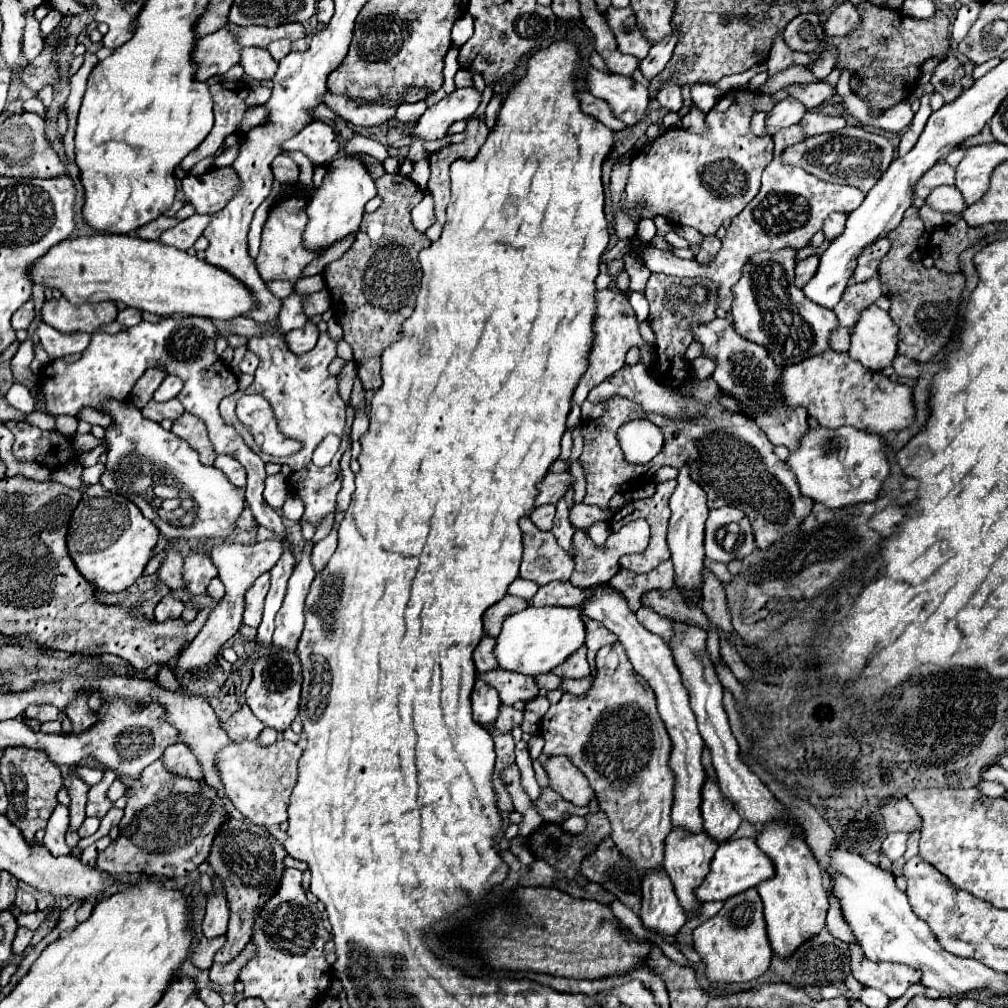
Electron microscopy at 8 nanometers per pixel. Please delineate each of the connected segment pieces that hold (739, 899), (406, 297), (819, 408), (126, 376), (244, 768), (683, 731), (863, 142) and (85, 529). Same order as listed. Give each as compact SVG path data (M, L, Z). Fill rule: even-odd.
M748 889L730 897L718 915L706 919L694 929L694 949L706 965L706 979L710 983L746 983L758 979L770 967L772 947L766 937L766 921L762 915L762 899L756 889Z
M400 173L382 175L376 179L376 189L382 197L382 205L374 213L364 215L352 247L324 269L334 319L344 329L344 341L354 351L354 361L364 389L372 391L382 385L382 351L402 337L402 323L412 315L422 277L418 253L430 245L428 237L418 233L410 221L412 207L416 207L424 197L422 189L410 177Z
M828 349L822 357L808 357L798 365L784 367L780 391L788 405L806 407L808 415L816 417L820 425L830 429L852 425L866 433L886 435L914 423L912 389L890 381L878 371L864 369L858 361L850 359L848 353Z
M164 317L160 323L138 323L134 327L128 327L124 331L120 331L118 335L108 335L108 333L94 333L90 345L86 347L86 351L82 353L82 357L76 363L66 363L62 359L54 359L50 361L42 373L40 373L40 391L44 395L44 405L46 405L46 413L50 415L72 415L78 417L78 413L84 407L90 409L104 409L108 399L114 401L128 401L130 391L134 387L134 383L144 375L144 371L148 367L154 367L158 361L172 361L172 373L180 375L180 379L184 381L184 389L180 391L180 401L184 405L184 409L196 417L200 417L210 433L210 441L216 449L216 453L222 455L230 455L236 457L246 473L248 473L248 485L246 485L246 501L250 503L250 509L254 513L254 519L274 531L282 541L286 541L286 553L282 553L282 557L278 559L278 563L270 569L272 575L272 585L270 591L266 595L266 607L264 607L264 617L262 623L258 627L258 635L256 635L256 643L260 645L272 645L272 633L274 633L274 617L276 611L282 605L282 599L286 595L286 583L288 577L294 569L294 553L290 549L290 541L288 541L288 531L280 519L280 515L266 505L262 491L264 491L264 479L266 479L266 471L264 471L264 461L244 443L244 439L238 435L238 431L234 427L228 427L220 413L218 413L218 405L222 401L222 397L228 397L232 393L238 391L238 387L228 387L224 383L224 379L220 377L220 371L224 371L226 367L222 365L220 357L214 353L214 337L216 325L214 323L206 323L206 319L202 317L184 317L180 321L172 319L172 317Z
M278 739L274 745L260 747L256 741L242 741L242 743L230 743L226 749L220 749L216 753L216 769L218 777L224 785L226 797L234 803L234 807L250 819L254 825L270 827L280 825L288 819L288 799L296 785L296 765L302 757L302 749L286 739Z
M598 585L598 589L592 589L596 595L592 599L586 601L584 605L584 613L594 619L600 621L606 629L610 629L618 641L624 645L628 659L634 665L634 671L638 675L642 675L648 685L652 687L652 691L656 693L656 701L658 701L658 713L660 719L666 725L666 731L670 735L672 741L672 751L670 751L670 769L674 771L674 803L672 803L672 827L682 827L688 833L702 833L702 815L700 815L700 801L702 801L702 785L706 781L706 773L704 767L700 763L700 753L702 753L702 737L698 733L696 727L696 717L690 709L690 701L688 701L688 693L682 685L680 679L680 671L672 659L672 651L668 647L668 643L650 633L648 629L644 629L636 615L628 609L626 597L616 591L612 585Z
M844 127L838 133L824 133L808 137L798 145L792 145L782 153L782 163L798 165L806 169L806 173L816 175L822 181L838 183L838 185L856 185L860 191L868 193L872 185L882 177L888 165L894 159L894 147L888 139L868 133L862 127Z
M96 483L82 495L82 501L72 513L66 545L78 573L82 573L90 585L106 593L120 593L142 575L154 553L158 535L154 523L148 521L134 503Z

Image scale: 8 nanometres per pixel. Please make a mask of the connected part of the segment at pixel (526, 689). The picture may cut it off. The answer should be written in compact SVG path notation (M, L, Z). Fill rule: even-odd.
M492 669L486 673L476 673L476 677L494 687L504 705L514 705L518 701L532 701L538 695L538 685L534 677L526 677L522 673Z

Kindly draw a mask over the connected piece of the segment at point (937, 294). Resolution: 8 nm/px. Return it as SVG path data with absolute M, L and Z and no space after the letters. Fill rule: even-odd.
M910 207L904 213L898 229L890 231L886 237L892 247L882 257L878 269L878 281L882 283L882 293L890 299L890 319L898 325L898 353L914 361L930 361L938 351L944 349L948 339L958 327L956 311L964 289L962 273L944 273L936 267L924 267L918 261L910 259L910 253L916 249L916 239L924 233L924 223L918 217L918 209Z

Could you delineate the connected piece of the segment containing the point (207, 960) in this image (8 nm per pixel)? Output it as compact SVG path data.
M202 937L196 943L196 947L192 949L192 955L190 955L192 965L198 967L198 969L210 969L214 953L224 945L224 941L226 941L226 937L218 937L218 939L206 939L206 937Z

